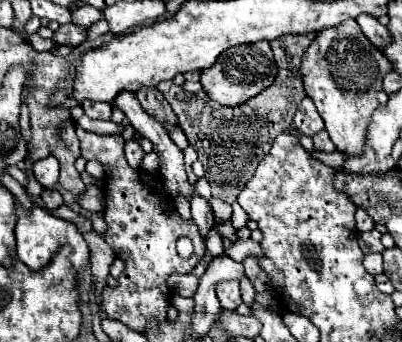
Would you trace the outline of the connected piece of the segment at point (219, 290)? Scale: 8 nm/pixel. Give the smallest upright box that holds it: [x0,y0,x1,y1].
[216,280,242,310]

